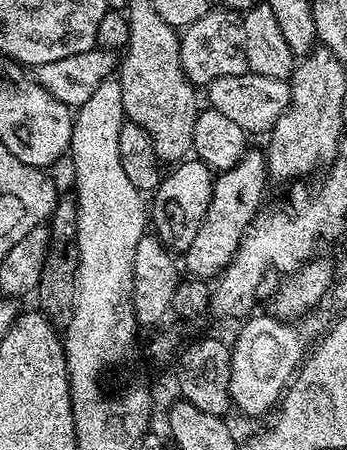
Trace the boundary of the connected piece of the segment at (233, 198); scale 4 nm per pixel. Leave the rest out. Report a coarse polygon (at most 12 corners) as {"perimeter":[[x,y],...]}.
{"perimeter":[[249,148],[215,175],[206,220],[182,254],[191,277],[230,265],[270,182]]}

